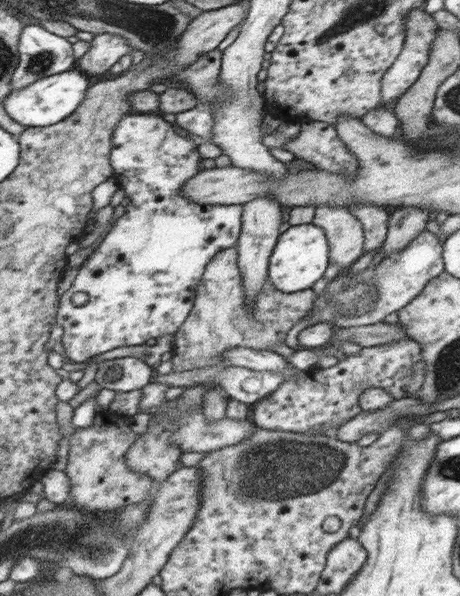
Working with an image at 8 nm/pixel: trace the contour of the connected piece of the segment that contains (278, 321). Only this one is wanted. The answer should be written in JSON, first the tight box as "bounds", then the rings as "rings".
{"bounds":[170,247,317,372],"rings":[[[234,247],[222,250],[209,262],[204,276],[202,276],[201,282],[196,288],[196,293],[194,293],[193,306],[189,310],[189,315],[185,319],[184,324],[180,326],[180,330],[173,335],[174,346],[170,357],[171,370],[178,372],[204,368],[205,366],[230,365],[228,361],[221,357],[221,354],[223,354],[223,350],[233,346],[273,351],[275,346],[284,342],[288,330],[300,319],[304,318],[306,312],[310,310],[312,302],[317,300],[317,296],[312,290],[283,293],[276,290],[272,282],[266,282],[266,286],[262,286],[262,290],[258,290],[258,294],[255,294],[253,299],[255,303],[251,311],[247,309],[245,297],[242,278],[237,268],[237,251]]]}

